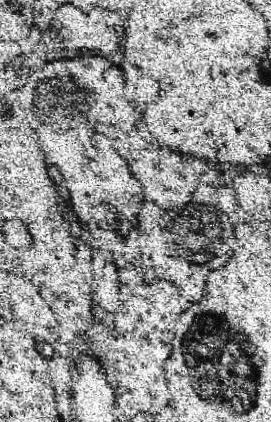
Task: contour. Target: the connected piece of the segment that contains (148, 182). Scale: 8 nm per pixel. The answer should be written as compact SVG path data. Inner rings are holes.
M97 123L95 131L105 135L105 139L109 139L109 147L113 147L127 161L129 169L133 171L133 175L137 177L137 181L143 187L145 201L151 201L151 203L159 205L161 209L183 205L183 203L191 201L195 177L187 169L186 159L183 155L171 151L171 149L165 149L161 145L155 147L153 143L139 139L135 133L125 133L111 123Z

